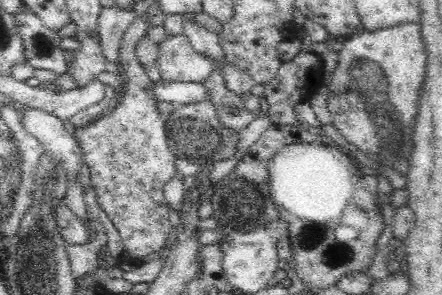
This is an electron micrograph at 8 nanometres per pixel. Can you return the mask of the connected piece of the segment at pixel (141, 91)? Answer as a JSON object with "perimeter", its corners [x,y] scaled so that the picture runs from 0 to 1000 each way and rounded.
{"perimeter":[[[312,58],[276,125],[269,203],[290,247],[290,302],[276,349],[258,383],[199,431],[181,431],[172,451],[186,492],[188,539],[204,566],[201,627],[215,654],[217,688],[267,780],[285,864],[314,885],[364,847],[385,803],[389,766],[380,753],[382,708],[369,634],[403,593],[394,559],[400,536],[380,495],[373,420],[362,403],[348,319],[339,312],[348,288],[330,261],[305,180],[310,149],[328,129],[337,95],[339,78]]]}

